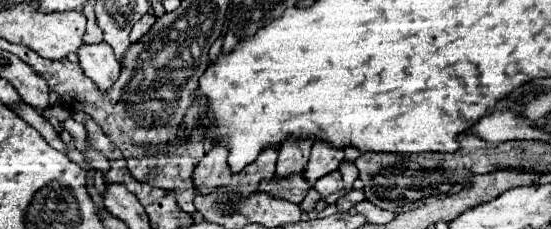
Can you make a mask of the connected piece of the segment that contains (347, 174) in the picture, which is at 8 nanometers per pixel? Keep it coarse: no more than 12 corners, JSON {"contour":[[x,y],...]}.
{"contour":[[342,162],[339,166],[344,179],[344,190],[353,189],[358,178],[354,163]]}

